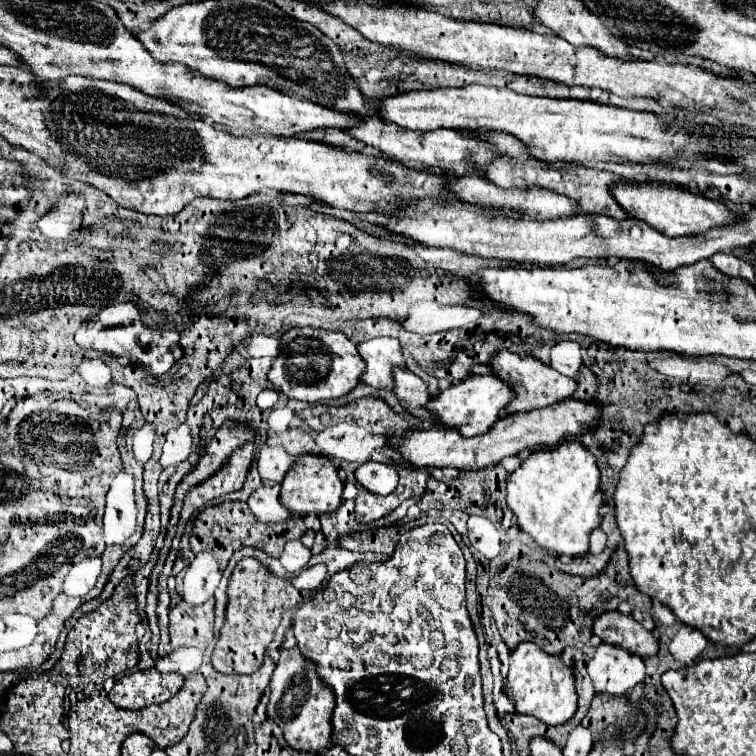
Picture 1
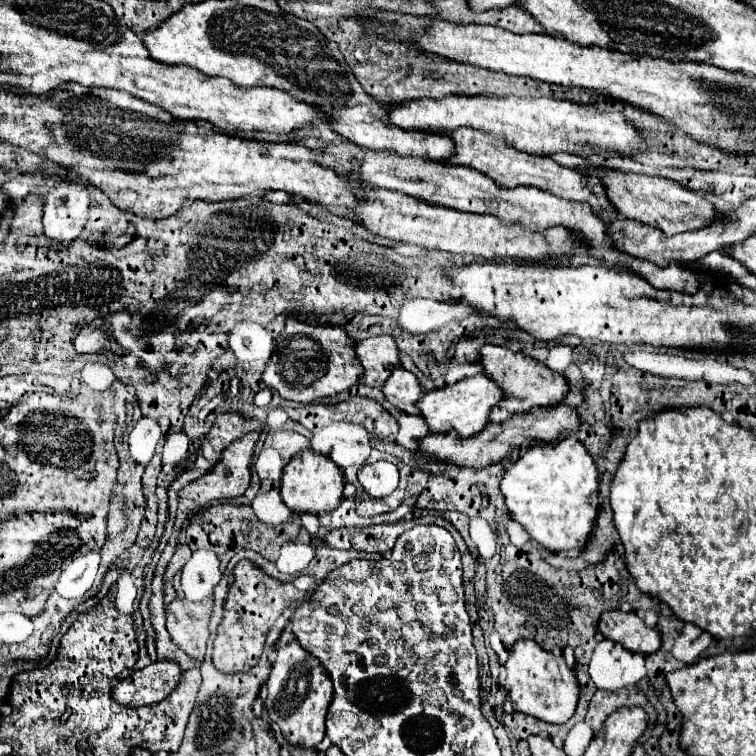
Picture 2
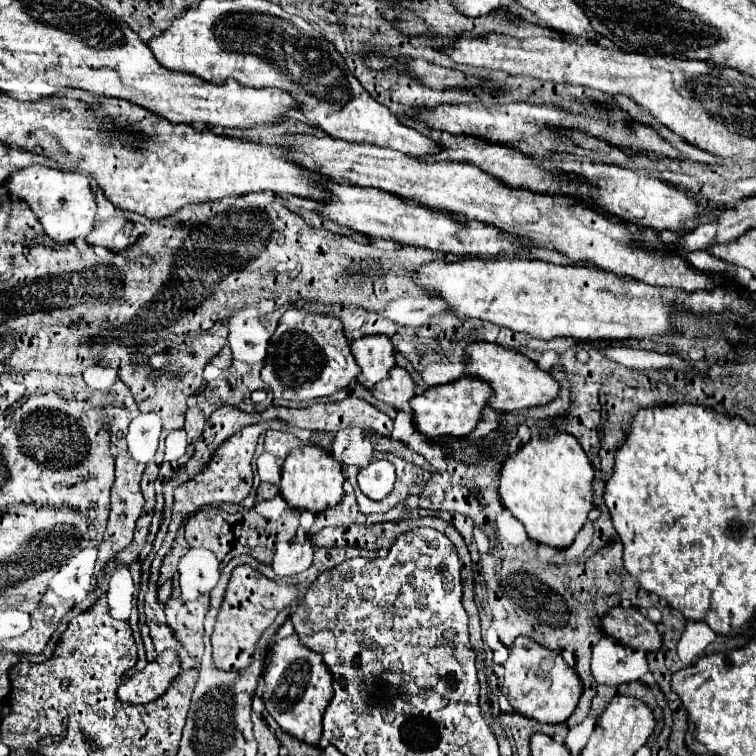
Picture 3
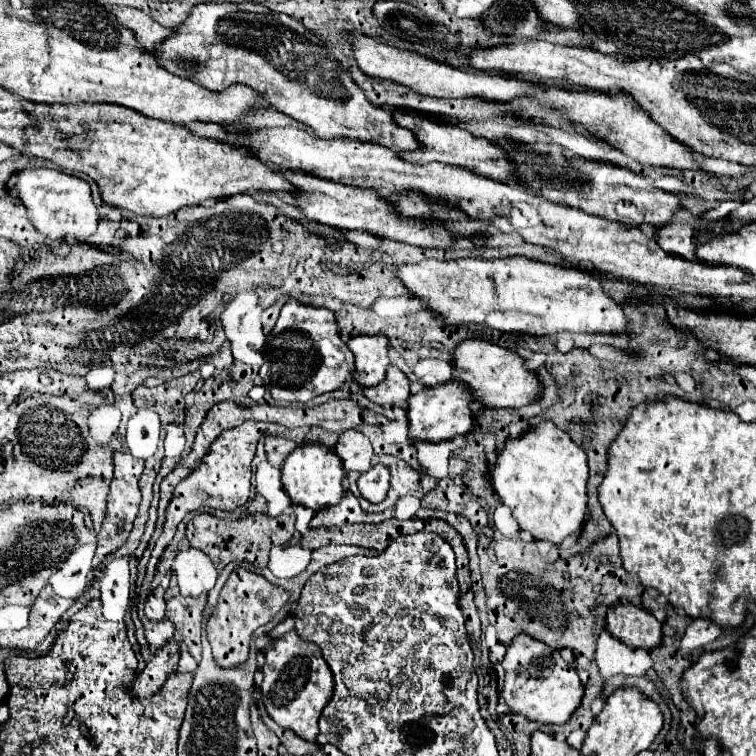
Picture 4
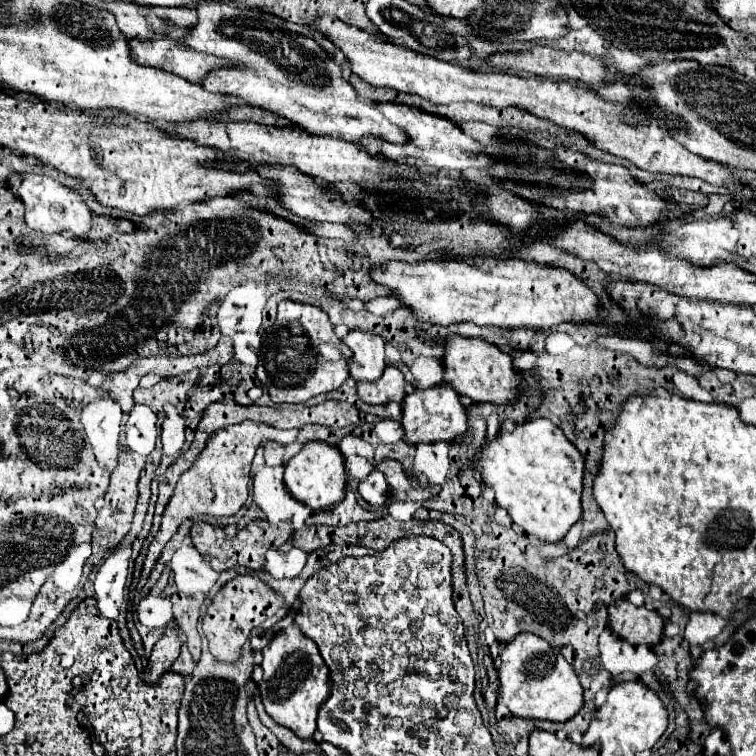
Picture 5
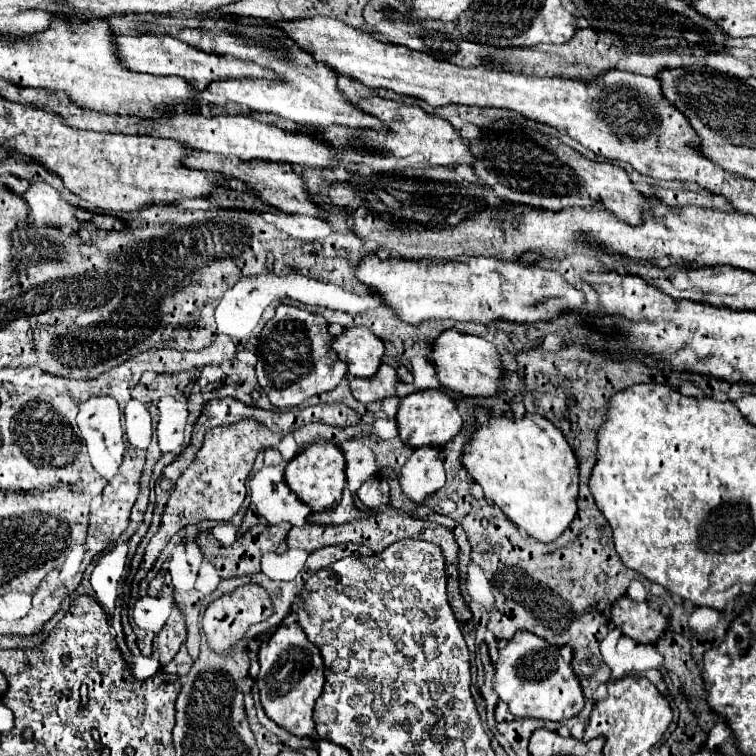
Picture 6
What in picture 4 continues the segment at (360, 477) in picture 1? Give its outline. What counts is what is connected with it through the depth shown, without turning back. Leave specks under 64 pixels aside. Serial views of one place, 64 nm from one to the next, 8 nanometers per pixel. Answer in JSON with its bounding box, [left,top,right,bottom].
[358,464,390,502]

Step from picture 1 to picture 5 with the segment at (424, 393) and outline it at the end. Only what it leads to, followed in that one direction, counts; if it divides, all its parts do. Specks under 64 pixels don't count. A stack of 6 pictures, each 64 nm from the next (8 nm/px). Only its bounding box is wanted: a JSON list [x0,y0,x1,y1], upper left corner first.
[356,366,404,404]

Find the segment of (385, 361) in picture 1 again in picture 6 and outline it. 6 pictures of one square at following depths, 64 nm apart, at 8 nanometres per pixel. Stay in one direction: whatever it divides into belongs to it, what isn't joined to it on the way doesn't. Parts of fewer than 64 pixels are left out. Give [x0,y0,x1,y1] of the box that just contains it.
[332,326,384,378]

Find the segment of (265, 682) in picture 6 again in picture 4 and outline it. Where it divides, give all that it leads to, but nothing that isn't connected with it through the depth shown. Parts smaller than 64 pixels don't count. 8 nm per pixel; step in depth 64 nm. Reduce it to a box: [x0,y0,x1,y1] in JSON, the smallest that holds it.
[262,630,334,742]

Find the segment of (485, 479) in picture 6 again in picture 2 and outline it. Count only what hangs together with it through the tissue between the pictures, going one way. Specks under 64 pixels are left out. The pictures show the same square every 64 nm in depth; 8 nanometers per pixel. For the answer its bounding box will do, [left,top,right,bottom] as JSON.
[500,436,598,552]

